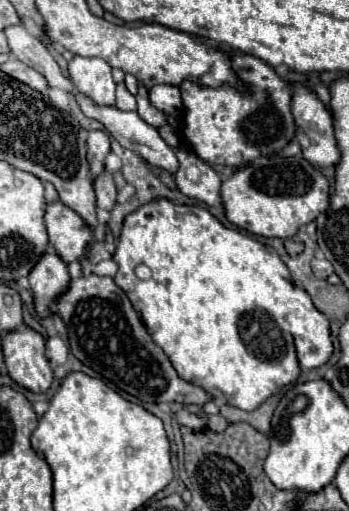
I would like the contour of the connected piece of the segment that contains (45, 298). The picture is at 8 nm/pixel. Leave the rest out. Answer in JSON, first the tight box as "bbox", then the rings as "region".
{"bbox":[28,253,70,317],"region":[[[44,253],[30,271],[28,281],[30,289],[36,293],[36,311],[40,317],[46,317],[50,313],[50,303],[68,287],[70,275],[58,253]]]}

